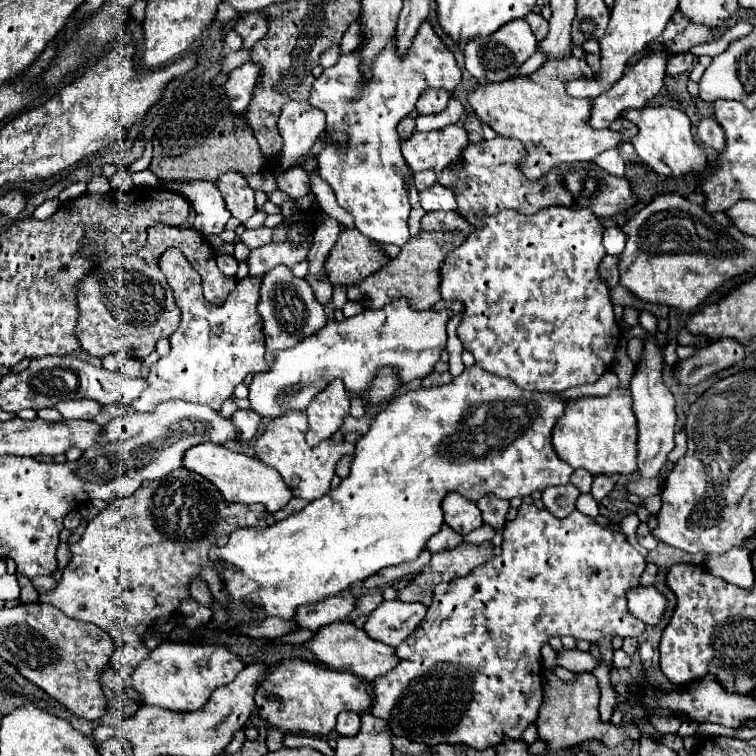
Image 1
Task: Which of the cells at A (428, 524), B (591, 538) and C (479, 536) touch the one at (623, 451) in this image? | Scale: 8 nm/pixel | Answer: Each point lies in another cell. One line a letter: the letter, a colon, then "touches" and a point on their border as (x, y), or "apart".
A: touches (553, 445)
B: apart
C: apart

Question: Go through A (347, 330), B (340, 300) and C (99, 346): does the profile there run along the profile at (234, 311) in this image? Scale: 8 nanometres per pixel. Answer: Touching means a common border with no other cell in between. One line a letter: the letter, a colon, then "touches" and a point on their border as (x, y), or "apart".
A: touches (264, 363)
B: apart
C: touches (201, 285)

